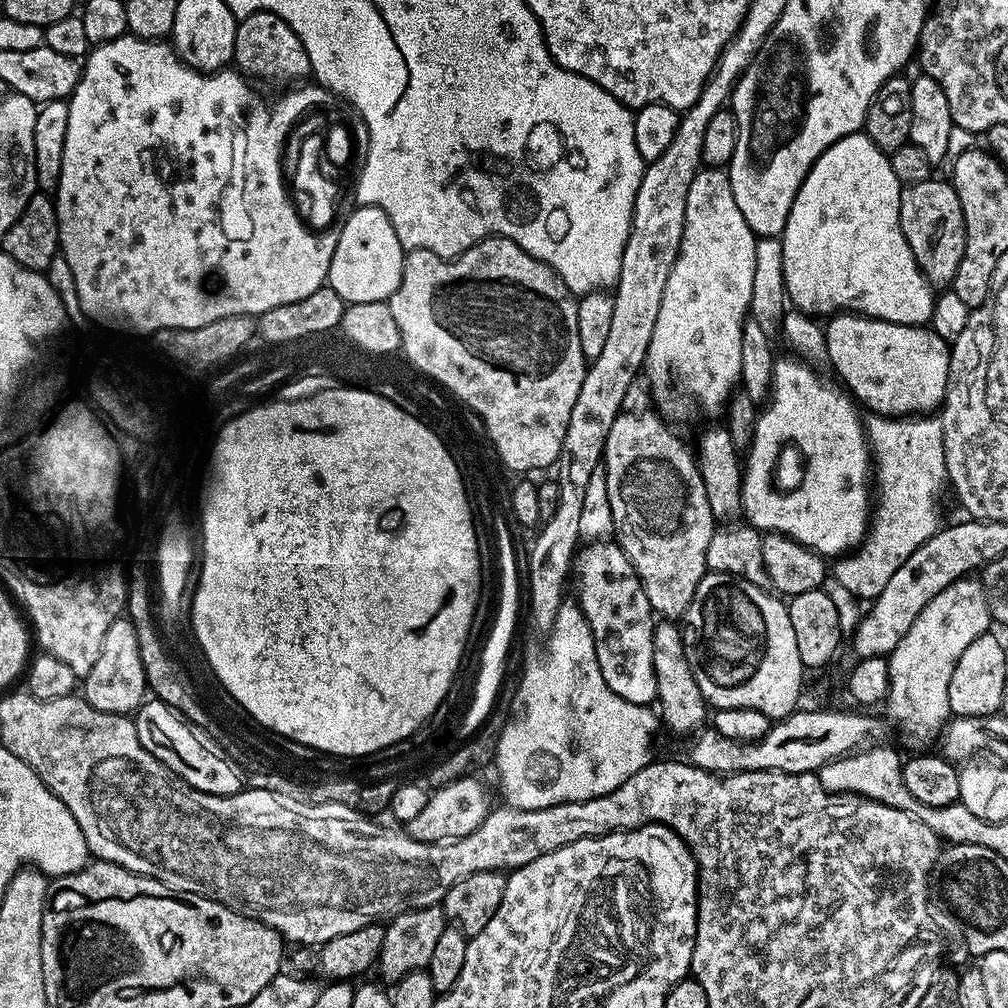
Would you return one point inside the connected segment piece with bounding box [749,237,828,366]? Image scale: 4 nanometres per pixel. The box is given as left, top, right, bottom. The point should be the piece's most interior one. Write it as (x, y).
(769, 298)

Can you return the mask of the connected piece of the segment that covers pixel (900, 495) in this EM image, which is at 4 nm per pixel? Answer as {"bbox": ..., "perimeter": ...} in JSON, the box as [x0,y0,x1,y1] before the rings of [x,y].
{"bbox":[822,414,948,634],"perimeter":[[[917,414],[914,416],[898,416],[889,419],[887,416],[869,415],[866,420],[866,435],[870,460],[874,465],[874,507],[870,512],[870,531],[864,537],[860,547],[839,557],[836,564],[831,565],[830,572],[836,575],[836,580],[825,579],[822,587],[824,593],[834,601],[838,610],[838,626],[841,633],[850,634],[860,625],[862,607],[856,601],[856,596],[865,602],[875,600],[878,594],[882,594],[886,582],[890,577],[926,542],[934,533],[940,531],[942,521],[936,517],[936,495],[940,487],[948,484],[948,471],[946,470],[946,454],[942,442],[942,422],[936,414]]]}

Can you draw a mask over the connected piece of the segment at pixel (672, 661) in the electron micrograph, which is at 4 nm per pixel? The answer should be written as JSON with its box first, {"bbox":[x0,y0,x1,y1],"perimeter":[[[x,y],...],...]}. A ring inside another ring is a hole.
{"bbox":[654,618,710,738],"perimeter":[[[664,618],[657,623],[654,630],[654,678],[658,697],[658,716],[672,732],[685,738],[701,731],[710,716],[710,708],[704,699],[702,690],[694,678],[694,670],[686,658],[684,634],[679,623]]]}

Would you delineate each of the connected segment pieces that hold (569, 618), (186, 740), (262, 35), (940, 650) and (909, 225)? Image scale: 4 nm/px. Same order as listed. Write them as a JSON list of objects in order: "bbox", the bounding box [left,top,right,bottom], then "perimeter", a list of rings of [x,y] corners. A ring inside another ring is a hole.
[{"bbox":[494,602,658,810],"perimeter":[[[575,602],[561,604],[547,636],[544,653],[537,660],[523,665],[516,697],[511,702],[508,721],[496,747],[494,769],[500,779],[503,803],[509,808],[542,810],[565,802],[602,798],[602,794],[618,790],[626,778],[638,774],[638,770],[654,759],[652,739],[656,736],[656,724],[658,728],[657,713],[647,704],[618,698],[618,694],[606,686],[594,650],[594,634],[590,634],[590,626],[580,605]]]},{"bbox":[134,698,242,796],"perimeter":[[[148,698],[136,709],[134,719],[138,730],[138,742],[142,742],[142,746],[146,746],[146,750],[150,750],[150,754],[154,754],[154,758],[158,758],[158,762],[162,762],[162,766],[166,766],[182,782],[186,782],[194,790],[202,790],[206,794],[214,794],[215,796],[232,796],[241,791],[242,783],[240,784],[238,774],[240,772],[237,765],[227,755],[217,751],[215,747],[209,746],[210,748],[207,748],[200,741],[200,738],[202,739],[201,733],[189,724],[179,712],[175,712],[173,708],[166,706],[160,700]]]},{"bbox":[234,12,312,85],"perimeter":[[[255,12],[237,23],[234,60],[237,65],[240,63],[238,68],[241,73],[257,76],[260,80],[277,80],[284,85],[303,81],[312,71],[306,46],[302,46],[298,34],[294,34],[294,30],[290,30],[290,26],[273,12]]]},{"bbox":[886,579,994,750],"perimeter":[[[979,579],[955,580],[942,594],[934,594],[930,602],[914,618],[914,626],[906,630],[906,638],[898,642],[892,655],[887,657],[889,666],[889,688],[886,699],[887,719],[904,731],[904,738],[912,750],[924,750],[944,731],[944,725],[952,716],[950,710],[950,677],[958,658],[966,654],[966,646],[974,638],[985,635],[994,621],[984,587]]]},{"bbox":[900,178,966,285],"perimeter":[[[933,178],[907,185],[900,194],[900,225],[929,284],[951,285],[954,274],[958,274],[958,262],[962,262],[962,254],[966,250],[962,202],[958,202],[958,194],[951,183],[947,179]]]}]

